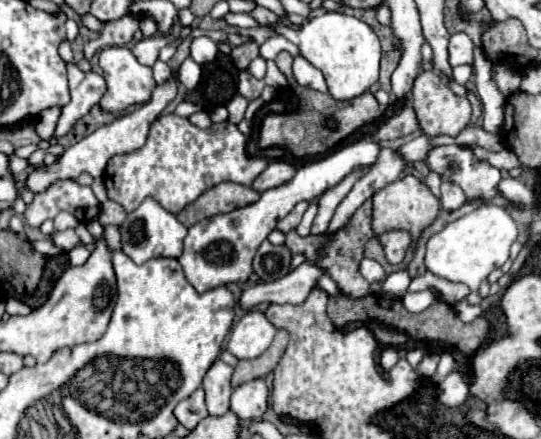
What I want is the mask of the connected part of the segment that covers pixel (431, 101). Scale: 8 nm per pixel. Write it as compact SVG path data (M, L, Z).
M428 70L422 72L416 80L414 80L414 96L412 96L412 108L416 112L418 124L422 128L424 134L428 136L440 136L440 134L448 134L448 136L458 136L470 122L472 116L472 106L464 96L456 96L438 76L436 70Z

